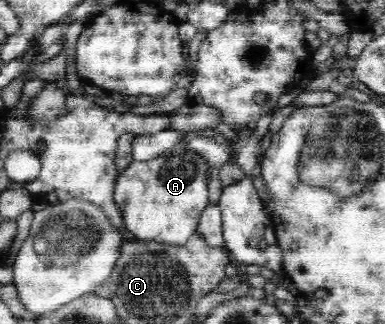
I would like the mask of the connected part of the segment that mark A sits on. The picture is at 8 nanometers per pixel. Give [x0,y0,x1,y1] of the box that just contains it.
[115,148,211,246]

